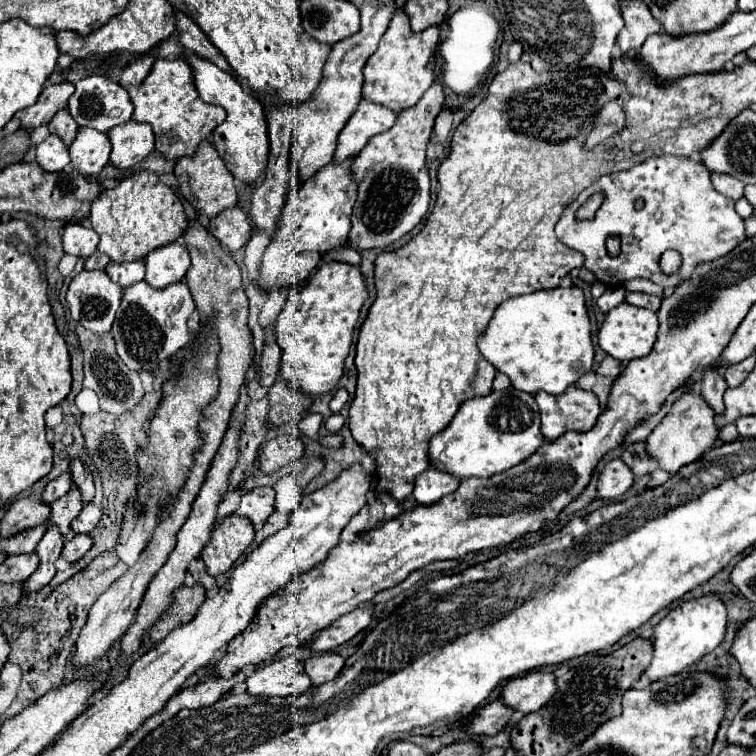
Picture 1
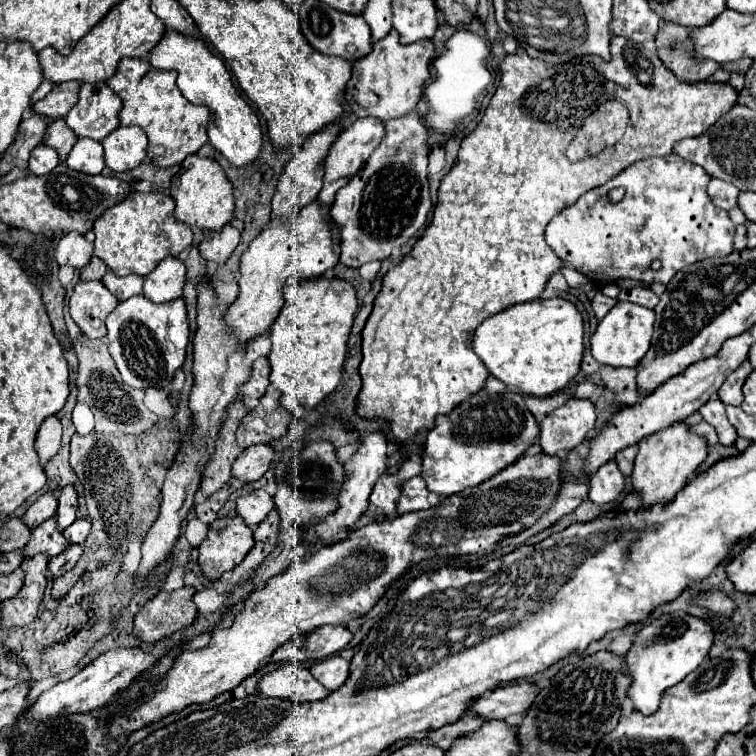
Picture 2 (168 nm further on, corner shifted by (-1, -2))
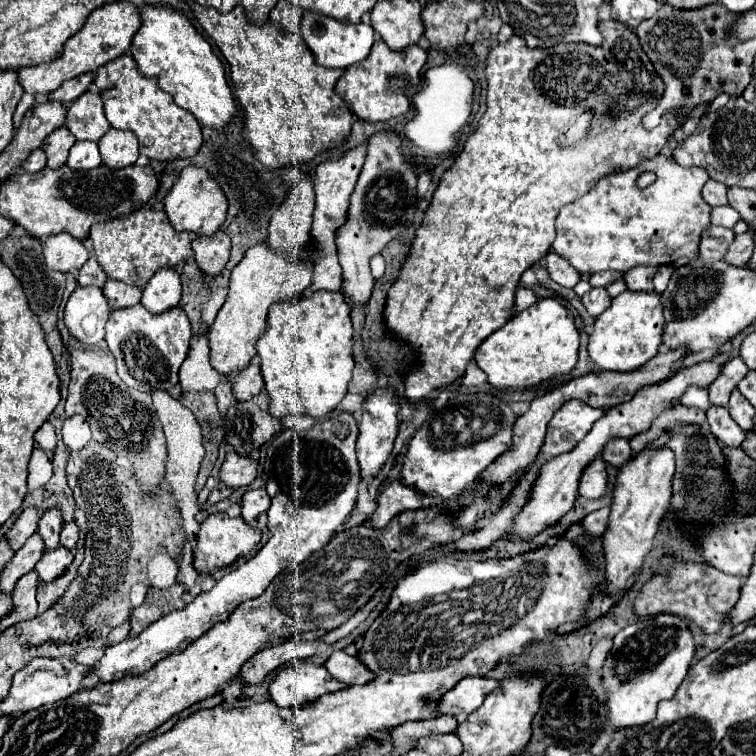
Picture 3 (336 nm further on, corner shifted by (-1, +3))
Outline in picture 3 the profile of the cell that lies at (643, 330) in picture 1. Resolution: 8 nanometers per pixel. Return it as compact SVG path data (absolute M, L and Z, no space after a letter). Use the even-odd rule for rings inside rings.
M622 292L612 300L612 306L596 318L594 332L590 334L588 354L602 370L630 372L656 356L662 344L662 304L656 292Z

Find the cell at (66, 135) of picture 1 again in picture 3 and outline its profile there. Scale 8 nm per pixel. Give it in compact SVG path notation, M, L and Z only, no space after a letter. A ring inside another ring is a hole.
M58 128L54 130L46 140L42 150L48 154L48 166L50 168L58 168L62 164L66 164L68 158L68 150L72 148L72 144L76 142L76 138L70 134L68 128Z

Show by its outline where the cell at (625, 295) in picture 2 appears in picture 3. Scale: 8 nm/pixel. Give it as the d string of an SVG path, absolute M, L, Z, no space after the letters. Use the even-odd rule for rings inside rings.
M646 266L632 268L624 274L624 282L632 292L654 292L654 286L652 286L654 274L656 274L656 268L646 268Z

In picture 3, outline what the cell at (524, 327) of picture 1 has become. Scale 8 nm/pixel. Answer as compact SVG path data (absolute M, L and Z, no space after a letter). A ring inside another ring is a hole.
M544 298L512 316L500 330L492 332L476 350L476 364L488 374L494 388L538 388L542 382L568 374L578 362L580 332L574 316L554 298Z

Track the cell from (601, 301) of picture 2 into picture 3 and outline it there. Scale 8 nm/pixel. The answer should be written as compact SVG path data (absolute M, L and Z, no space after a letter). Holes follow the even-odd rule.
M592 288L588 294L582 296L582 304L594 318L600 316L610 306L610 302L612 302L612 298L606 292L606 288Z

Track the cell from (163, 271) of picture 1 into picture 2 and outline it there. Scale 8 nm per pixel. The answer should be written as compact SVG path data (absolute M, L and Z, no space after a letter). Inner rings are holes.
M166 257L150 275L146 275L144 297L152 303L168 303L182 297L184 275L184 263L176 257Z

